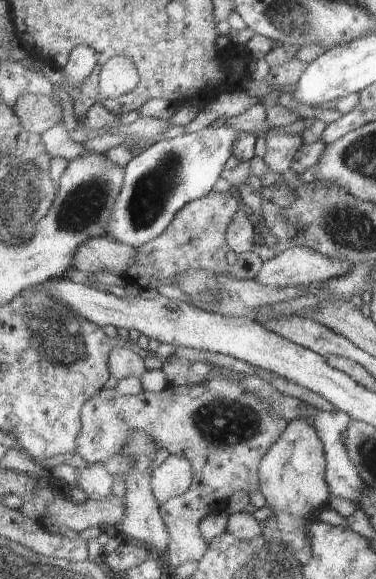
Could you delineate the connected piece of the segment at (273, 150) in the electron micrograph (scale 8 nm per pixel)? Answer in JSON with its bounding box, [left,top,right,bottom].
[264,127,304,174]

